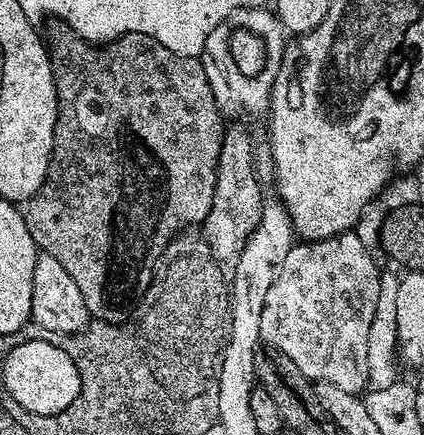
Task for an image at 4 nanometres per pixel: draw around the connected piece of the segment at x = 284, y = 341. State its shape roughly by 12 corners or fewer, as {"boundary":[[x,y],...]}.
{"boundary":[[355,232],[286,252],[261,339],[359,395],[381,267]]}

